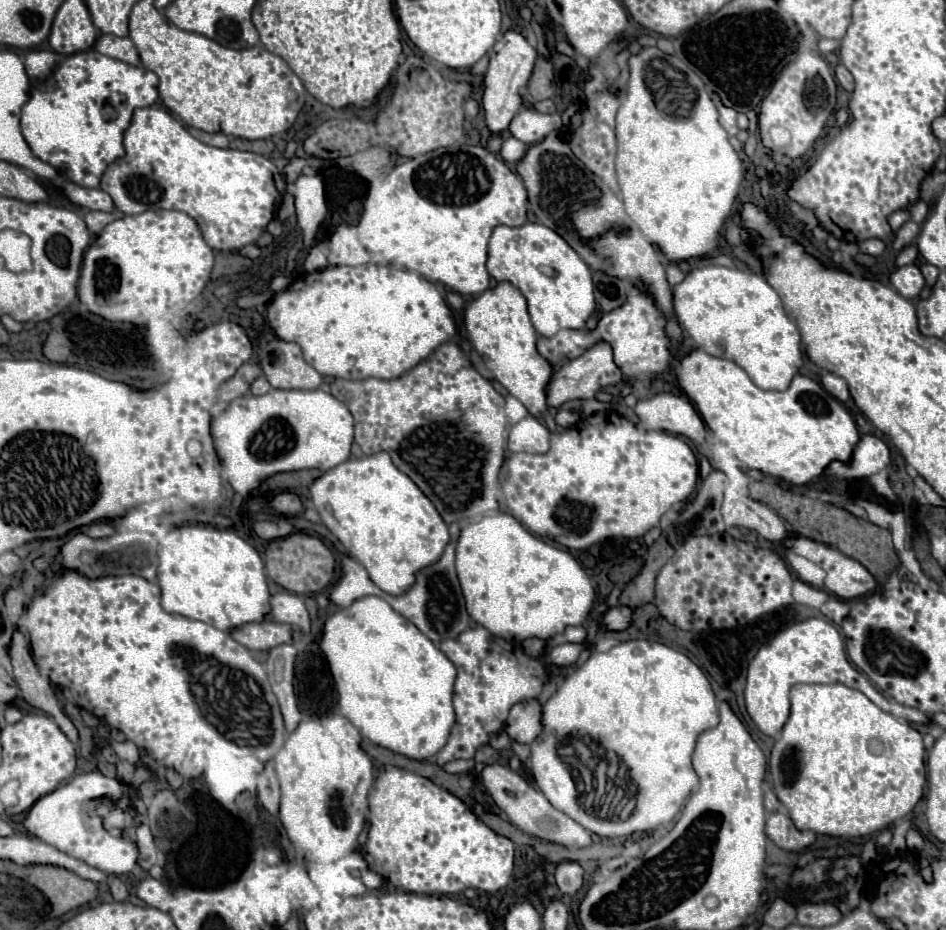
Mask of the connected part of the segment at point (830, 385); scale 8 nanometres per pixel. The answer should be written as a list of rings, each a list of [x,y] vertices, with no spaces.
[[[824,373],[822,375],[822,385],[824,385],[824,389],[830,393],[830,395],[834,395],[838,401],[848,401],[850,399],[850,391],[848,391],[848,385],[846,385],[846,381],[842,379],[842,377],[838,377],[838,375],[832,375],[832,373]]]

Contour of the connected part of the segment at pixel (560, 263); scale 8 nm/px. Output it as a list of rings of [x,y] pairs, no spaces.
[[[540,223],[496,227],[488,245],[486,269],[498,283],[508,281],[526,297],[532,325],[542,337],[552,337],[562,329],[582,329],[596,311],[588,265],[558,233]]]

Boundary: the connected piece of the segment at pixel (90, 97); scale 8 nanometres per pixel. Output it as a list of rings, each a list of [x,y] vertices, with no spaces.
[[[94,49],[74,53],[48,77],[32,87],[28,103],[22,107],[22,135],[32,153],[60,169],[68,181],[82,187],[98,187],[102,173],[118,159],[124,157],[124,131],[130,127],[132,113],[138,107],[154,105],[158,101],[158,77],[146,67],[132,67],[124,61],[106,57]]]

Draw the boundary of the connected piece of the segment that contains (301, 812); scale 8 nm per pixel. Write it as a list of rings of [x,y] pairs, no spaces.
[[[332,715],[328,721],[306,719],[300,721],[298,727],[288,733],[286,745],[274,757],[274,769],[280,781],[280,821],[292,841],[292,845],[314,859],[340,859],[348,851],[354,849],[360,831],[364,829],[368,791],[374,779],[374,765],[368,753],[362,749],[362,735],[358,729],[342,715]]]

